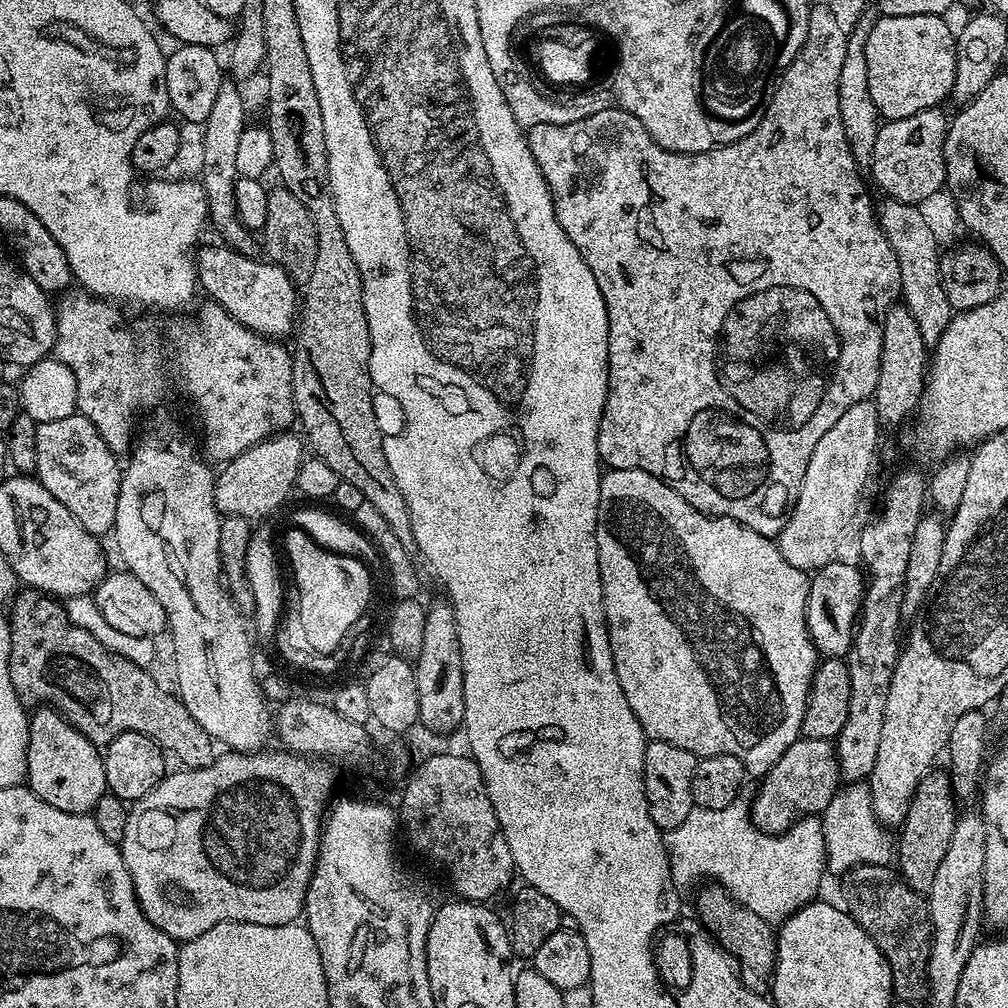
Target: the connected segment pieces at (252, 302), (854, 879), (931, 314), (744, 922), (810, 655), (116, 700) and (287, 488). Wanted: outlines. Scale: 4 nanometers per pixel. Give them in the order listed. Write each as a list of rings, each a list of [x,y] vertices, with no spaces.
[[[205,243],[194,252],[196,279],[203,295],[205,292],[211,303],[222,306],[226,314],[258,334],[273,338],[291,337],[298,320],[298,288],[292,277],[267,259],[247,256],[223,243],[215,243]]]
[[[863,864],[857,868],[851,868],[845,872],[839,881],[840,892],[844,895],[842,901],[843,907],[870,934],[874,946],[886,958],[890,966],[890,978],[892,979],[892,990],[897,1000],[910,1000],[920,1002],[928,994],[928,959],[930,958],[930,946],[932,945],[932,923],[928,913],[927,899],[921,893],[912,889],[912,887],[903,880],[895,871],[891,872],[888,864]]]
[[[891,198],[881,201],[878,204],[878,219],[890,242],[890,250],[894,250],[894,258],[898,258],[902,303],[914,314],[914,322],[918,322],[918,330],[922,330],[924,343],[935,346],[954,315],[950,298],[946,298],[946,286],[942,286],[942,248],[936,245],[936,232],[932,229],[931,222],[920,213],[921,209],[917,205]]]
[[[708,882],[696,896],[696,912],[701,924],[712,937],[738,962],[743,985],[754,993],[767,995],[772,985],[776,966],[776,935],[769,921],[758,918],[754,910],[736,901],[732,893],[715,882]]]
[[[614,468],[601,475],[596,537],[610,654],[614,654],[618,686],[622,686],[622,694],[626,694],[626,702],[630,702],[630,710],[634,710],[634,718],[638,718],[645,737],[649,741],[670,742],[670,746],[693,752],[697,758],[733,756],[738,758],[738,762],[742,762],[749,777],[767,776],[774,762],[778,762],[778,758],[782,758],[782,754],[790,750],[793,742],[801,739],[802,718],[806,714],[806,702],[816,674],[818,653],[808,633],[806,622],[809,573],[798,570],[798,566],[790,566],[790,562],[782,558],[779,543],[773,537],[758,534],[729,516],[708,516],[698,511],[666,482],[654,478],[654,474],[646,470],[637,468]]]
[[[24,590],[11,605],[10,611],[10,682],[25,706],[47,706],[56,709],[68,719],[86,739],[97,746],[107,746],[118,734],[133,732],[146,734],[169,757],[177,756],[185,769],[205,768],[214,759],[212,737],[194,722],[194,714],[186,710],[179,695],[158,686],[147,667],[132,664],[122,656],[117,656],[94,634],[74,626],[68,621],[65,605],[39,590]]]
[[[281,430],[275,436],[251,444],[238,458],[227,461],[221,467],[224,469],[214,476],[212,493],[216,509],[224,516],[241,516],[250,522],[263,521],[271,512],[278,511],[284,499],[293,495],[296,475],[306,458],[305,441],[297,436],[292,430]]]

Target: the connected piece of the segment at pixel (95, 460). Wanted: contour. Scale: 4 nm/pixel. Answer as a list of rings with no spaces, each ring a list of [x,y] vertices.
[[[82,415],[62,418],[59,422],[42,422],[36,426],[36,459],[35,479],[39,480],[91,536],[104,538],[116,527],[118,514],[118,494],[122,464],[117,453],[106,446],[102,434]]]

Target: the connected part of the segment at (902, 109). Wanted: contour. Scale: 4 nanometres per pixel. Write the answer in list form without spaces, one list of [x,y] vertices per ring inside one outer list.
[[[930,14],[881,15],[873,19],[870,38],[866,38],[866,67],[870,78],[870,95],[884,120],[910,118],[910,114],[943,105],[943,100],[947,101],[951,97],[956,65],[956,38],[954,28],[946,21],[944,16]]]

